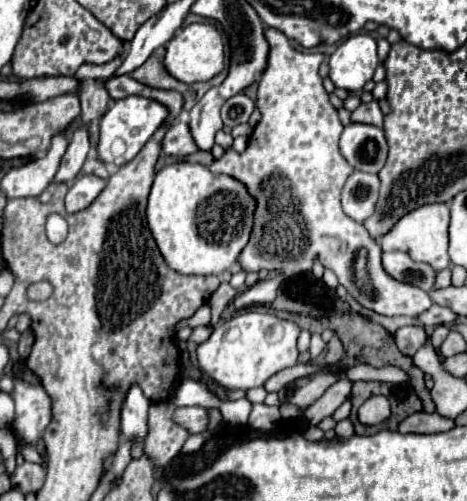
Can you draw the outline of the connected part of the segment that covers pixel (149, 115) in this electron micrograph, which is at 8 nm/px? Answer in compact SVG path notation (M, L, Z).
M130 95L120 101L114 101L114 105L104 113L100 121L100 139L96 145L98 159L102 163L114 163L118 167L126 165L136 157L136 153L146 145L146 141L154 135L154 131L164 123L166 117L168 109L154 99Z

